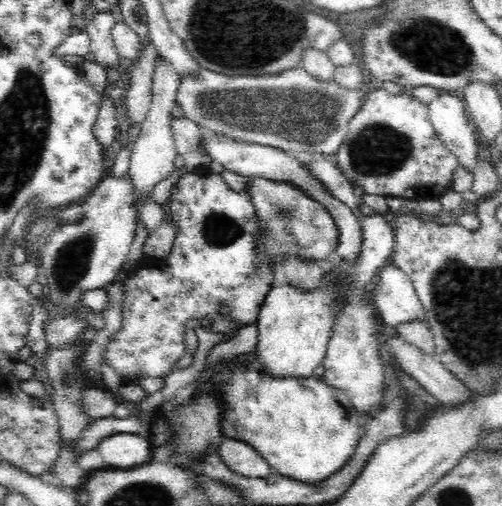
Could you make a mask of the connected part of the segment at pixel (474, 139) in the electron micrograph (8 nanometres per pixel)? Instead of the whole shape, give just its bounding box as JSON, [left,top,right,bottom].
[427,92,479,175]

